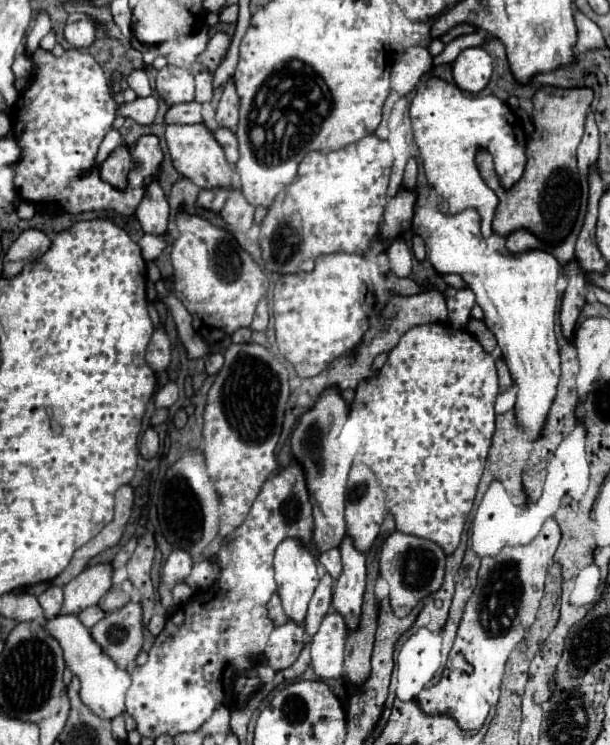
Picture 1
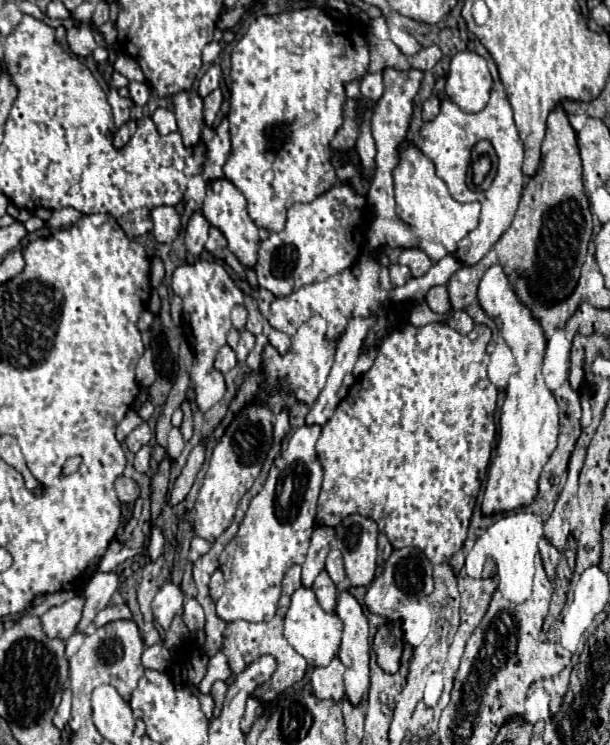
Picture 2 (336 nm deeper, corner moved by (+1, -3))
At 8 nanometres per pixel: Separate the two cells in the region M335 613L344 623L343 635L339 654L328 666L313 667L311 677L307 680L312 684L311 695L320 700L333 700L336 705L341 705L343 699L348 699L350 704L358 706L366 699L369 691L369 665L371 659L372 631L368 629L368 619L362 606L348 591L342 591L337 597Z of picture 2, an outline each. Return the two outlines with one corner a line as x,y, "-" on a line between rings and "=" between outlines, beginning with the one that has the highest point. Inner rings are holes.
342,591
337,597
337,606
335,613
340,617
344,623
343,635
340,645
340,651
337,656
340,662
344,665
344,686
345,686
345,699
348,699
350,704
358,706
366,699
367,691
369,691
369,665
371,659
371,641
372,631
368,629
368,619
363,612
362,606
354,598
353,594
348,591
=
337,657
328,666
313,667
311,677
307,678
312,684
310,694
320,700
333,700
340,706
345,699
344,672
344,665

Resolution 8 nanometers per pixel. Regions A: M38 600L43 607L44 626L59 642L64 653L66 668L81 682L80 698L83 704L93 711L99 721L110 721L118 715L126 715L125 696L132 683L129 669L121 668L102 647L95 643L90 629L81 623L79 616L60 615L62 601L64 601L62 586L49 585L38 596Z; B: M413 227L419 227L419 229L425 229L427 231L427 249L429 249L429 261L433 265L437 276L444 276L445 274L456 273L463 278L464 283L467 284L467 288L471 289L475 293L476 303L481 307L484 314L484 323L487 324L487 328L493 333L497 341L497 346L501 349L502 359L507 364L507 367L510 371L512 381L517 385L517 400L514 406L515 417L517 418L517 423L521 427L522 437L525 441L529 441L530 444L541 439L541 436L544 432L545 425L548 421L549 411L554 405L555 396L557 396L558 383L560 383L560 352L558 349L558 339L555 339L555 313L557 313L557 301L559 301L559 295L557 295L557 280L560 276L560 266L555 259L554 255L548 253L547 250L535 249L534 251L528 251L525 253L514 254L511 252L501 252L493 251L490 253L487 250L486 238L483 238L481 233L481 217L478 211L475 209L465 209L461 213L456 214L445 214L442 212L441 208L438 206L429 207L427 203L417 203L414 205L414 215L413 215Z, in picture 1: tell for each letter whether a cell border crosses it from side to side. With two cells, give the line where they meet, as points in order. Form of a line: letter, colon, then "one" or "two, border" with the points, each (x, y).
A: one
B: one

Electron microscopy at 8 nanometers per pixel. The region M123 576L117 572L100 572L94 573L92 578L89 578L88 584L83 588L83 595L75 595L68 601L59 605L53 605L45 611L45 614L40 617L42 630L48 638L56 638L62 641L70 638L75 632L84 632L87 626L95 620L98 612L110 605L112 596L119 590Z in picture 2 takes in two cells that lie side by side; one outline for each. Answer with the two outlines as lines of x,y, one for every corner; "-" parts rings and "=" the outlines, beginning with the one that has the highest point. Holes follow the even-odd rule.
97,571
92,578
89,578
88,584
83,588
84,609
75,632
86,631
98,612
110,605
112,596
119,590
122,578
123,576
115,571
106,573
=
75,595
68,601
59,605
53,605
40,617
42,630
48,638
56,638
62,641
75,634
75,628
84,609
83,595

